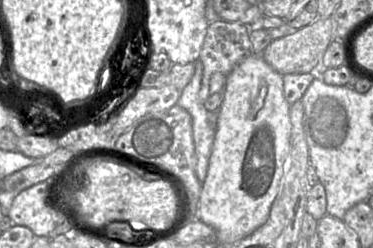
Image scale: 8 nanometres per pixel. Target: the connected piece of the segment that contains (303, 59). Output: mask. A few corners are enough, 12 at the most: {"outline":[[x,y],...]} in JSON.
{"outline":[[330,18],[272,40],[261,54],[281,75],[318,73]]}

